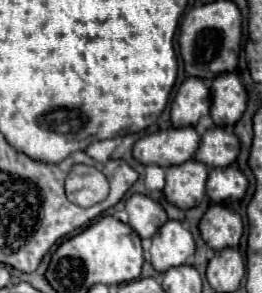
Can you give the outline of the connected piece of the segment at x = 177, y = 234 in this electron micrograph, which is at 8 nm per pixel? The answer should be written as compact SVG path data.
M167 221L159 233L153 237L149 249L149 261L155 271L165 273L171 267L179 267L191 261L195 251L195 241L189 229L179 221Z

